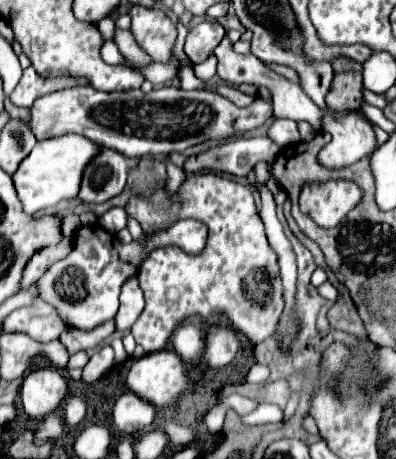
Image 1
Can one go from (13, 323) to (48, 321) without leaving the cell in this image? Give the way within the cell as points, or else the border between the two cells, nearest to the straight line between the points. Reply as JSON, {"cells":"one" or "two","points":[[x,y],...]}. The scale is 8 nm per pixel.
{"cells":"one","points":[[14,323]]}

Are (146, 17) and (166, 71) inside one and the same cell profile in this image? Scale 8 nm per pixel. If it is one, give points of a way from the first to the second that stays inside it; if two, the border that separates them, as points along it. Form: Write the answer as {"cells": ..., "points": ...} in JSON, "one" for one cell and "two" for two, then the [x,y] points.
{"cells":"two","points":[[152,63],[169,63],[171,60],[173,60],[173,50],[175,49],[175,42],[177,41],[178,36],[178,30],[176,26]]}

